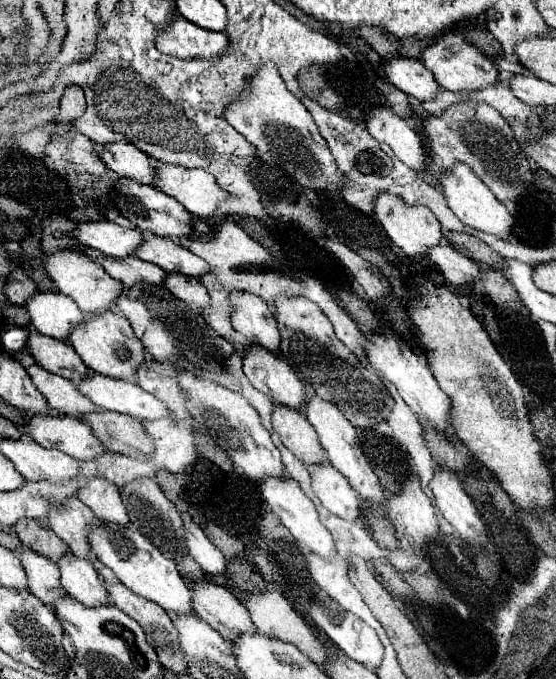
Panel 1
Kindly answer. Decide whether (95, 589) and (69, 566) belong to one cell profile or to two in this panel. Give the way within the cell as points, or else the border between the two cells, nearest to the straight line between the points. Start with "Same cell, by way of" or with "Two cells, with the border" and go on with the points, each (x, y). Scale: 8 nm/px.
Same cell, by way of (90, 588)

